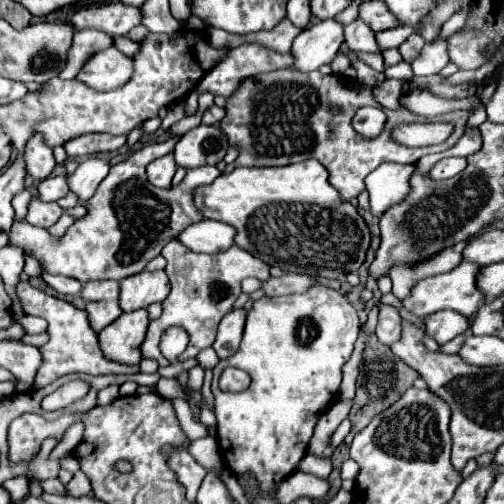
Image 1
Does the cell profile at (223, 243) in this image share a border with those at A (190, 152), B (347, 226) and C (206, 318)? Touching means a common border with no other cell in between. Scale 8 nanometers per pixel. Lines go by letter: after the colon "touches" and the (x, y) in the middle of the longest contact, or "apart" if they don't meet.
A: apart
B: touches (225, 223)
C: touches (202, 252)

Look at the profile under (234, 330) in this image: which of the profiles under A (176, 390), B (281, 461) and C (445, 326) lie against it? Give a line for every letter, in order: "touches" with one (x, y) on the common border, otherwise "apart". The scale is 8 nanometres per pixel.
A: apart
B: touches (241, 339)
C: apart

